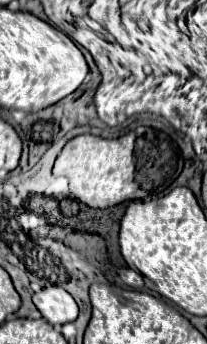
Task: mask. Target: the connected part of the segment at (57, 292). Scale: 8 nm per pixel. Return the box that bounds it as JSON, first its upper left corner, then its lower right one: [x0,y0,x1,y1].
[33,287,79,327]

